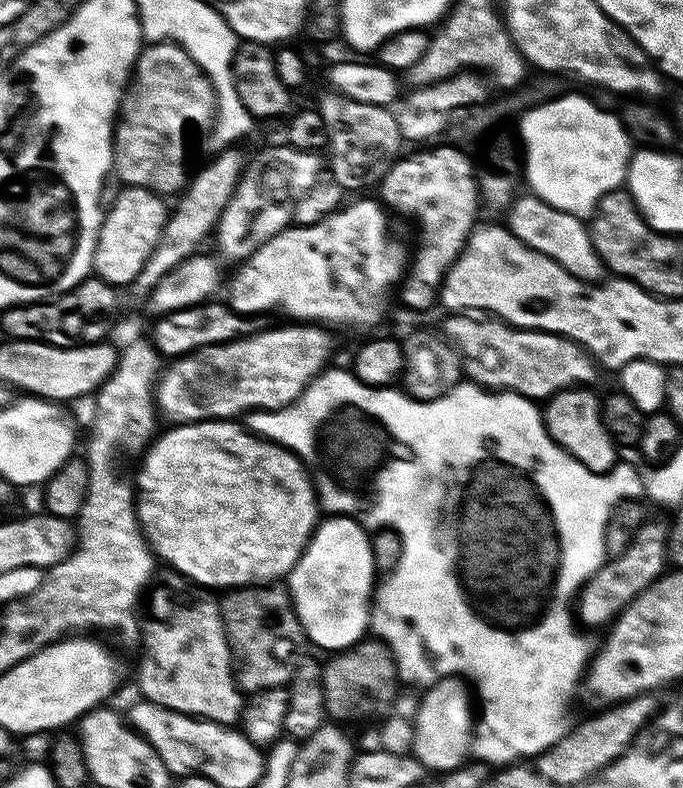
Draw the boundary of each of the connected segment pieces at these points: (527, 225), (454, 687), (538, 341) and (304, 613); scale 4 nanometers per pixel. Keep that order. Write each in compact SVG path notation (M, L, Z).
M526 194L519 200L520 197L511 205L507 213L508 220L506 219L507 227L518 239L526 242L526 246L538 250L541 256L548 256L554 262L561 264L567 272L574 274L574 278L589 282L600 282L605 279L604 260L596 253L596 247L592 245L589 225L583 219L552 208L533 194Z
M449 674L449 676L445 678L445 680L437 680L436 683L431 685L431 687L429 687L425 692L428 693L426 693L425 696L421 698L420 704L418 703L418 707L415 709L415 728L413 730L413 742L411 751L414 753L414 756L420 761L420 763L424 765L425 769L432 770L432 768L444 768L440 770L455 770L461 767L461 765L463 765L465 761L467 761L464 759L467 758L468 747L470 747L472 744L472 732L474 736L474 729L477 727L478 724L477 717L475 715L472 717L472 700L474 704L473 689L470 687L469 681L467 684L466 681L459 680L459 678L456 677L456 674Z
M448 314L444 320L443 335L456 349L461 361L462 372L471 383L479 384L485 390L503 390L517 392L533 402L544 402L563 392L565 388L592 386L596 380L597 361L591 352L575 340L560 336L557 332L540 332L537 328L518 328L515 324L499 318L480 318L475 320L472 314Z
M333 515L326 520L313 532L307 548L287 577L286 584L291 591L297 618L304 624L309 641L315 647L317 644L320 648L347 650L361 643L365 639L364 631L367 633L370 628L370 617L374 611L374 589L378 584L376 556L372 553L369 533L364 525L348 516Z

